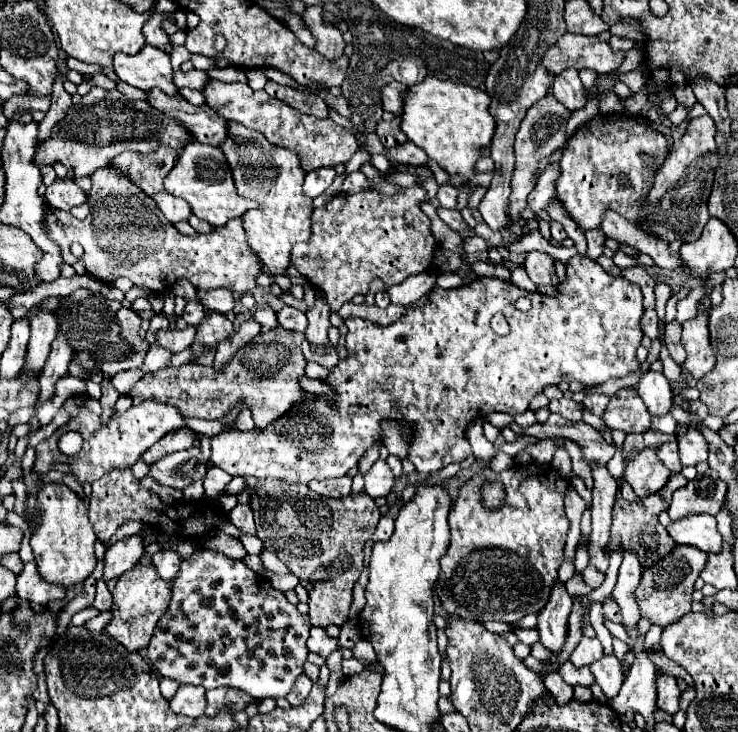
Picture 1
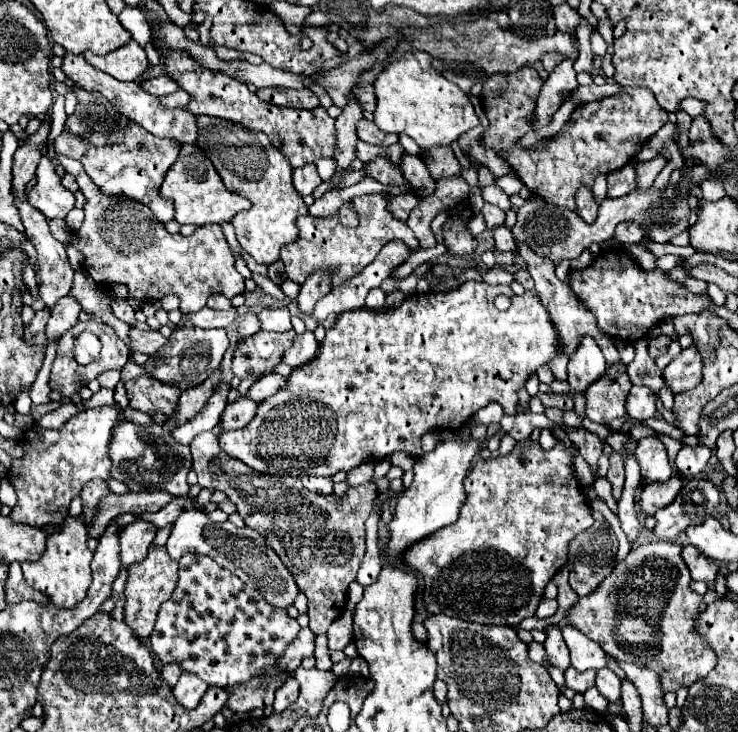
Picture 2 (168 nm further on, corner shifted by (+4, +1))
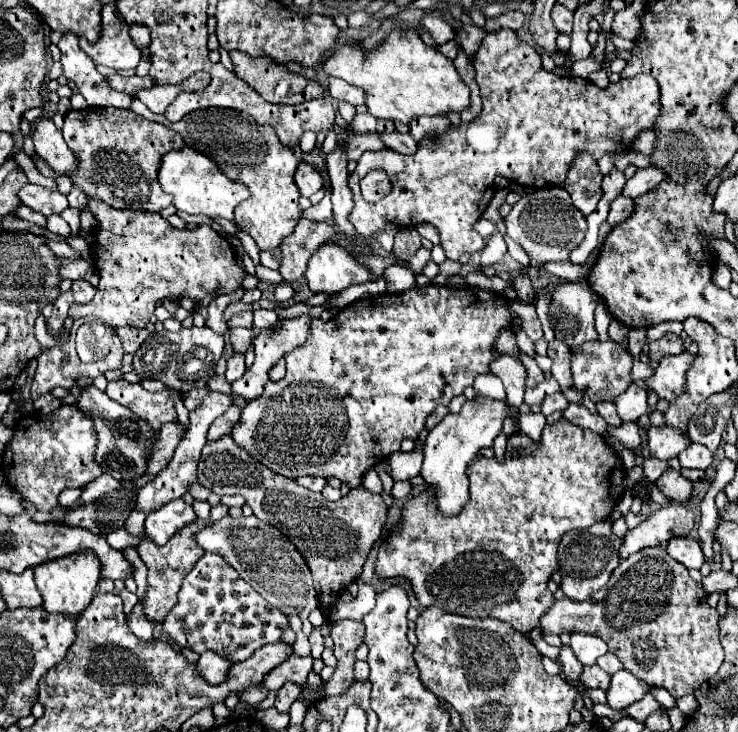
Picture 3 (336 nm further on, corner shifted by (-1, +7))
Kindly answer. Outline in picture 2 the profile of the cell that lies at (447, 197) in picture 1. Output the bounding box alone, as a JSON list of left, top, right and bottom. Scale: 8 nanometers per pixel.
[401,152,435,198]

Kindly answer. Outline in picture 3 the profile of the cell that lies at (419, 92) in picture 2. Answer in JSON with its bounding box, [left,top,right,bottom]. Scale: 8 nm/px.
[324,28,470,124]

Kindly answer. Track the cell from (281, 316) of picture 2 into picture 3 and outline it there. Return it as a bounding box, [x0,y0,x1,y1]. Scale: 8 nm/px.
[254,310,278,330]

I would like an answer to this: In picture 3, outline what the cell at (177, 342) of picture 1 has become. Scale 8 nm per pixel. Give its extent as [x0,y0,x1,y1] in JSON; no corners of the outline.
[116,328,150,354]

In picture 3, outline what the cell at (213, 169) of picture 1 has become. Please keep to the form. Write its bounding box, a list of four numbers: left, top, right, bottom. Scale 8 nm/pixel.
[158,146,250,220]

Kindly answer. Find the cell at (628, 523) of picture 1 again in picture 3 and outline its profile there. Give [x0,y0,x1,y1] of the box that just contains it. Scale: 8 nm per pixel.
[656,468,692,500]

